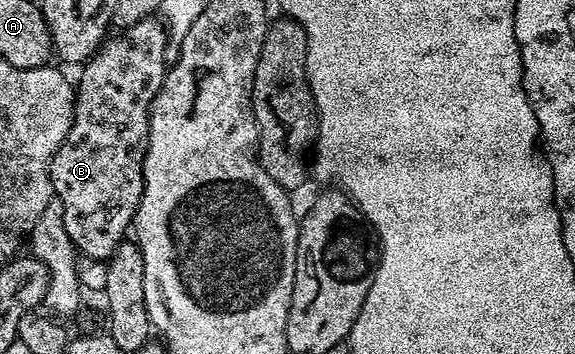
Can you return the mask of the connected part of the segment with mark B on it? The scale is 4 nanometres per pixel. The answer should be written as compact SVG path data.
M148 18L135 22L130 28L124 29L120 34L110 35L108 39L102 43L101 47L93 54L93 59L85 61L80 69L81 81L78 79L75 84L75 103L73 105L73 125L67 134L65 143L59 145L53 153L53 161L49 167L51 174L51 182L53 183L53 194L59 198L59 202L63 202L65 209L63 210L63 222L67 226L67 234L71 238L74 248L82 257L89 257L93 260L108 261L109 256L115 251L119 245L126 239L125 231L130 231L131 225L134 223L137 207L141 201L143 194L143 186L145 179L143 178L143 162L145 161L145 147L149 141L149 108L153 104L155 94L163 86L165 74L167 71L167 63L164 58L164 48L167 46L168 38L166 36L166 25L160 19Z

